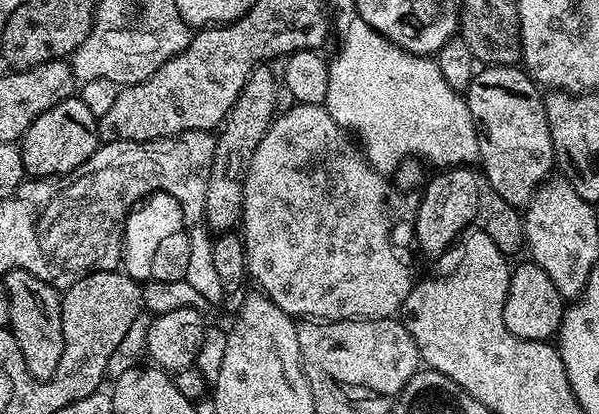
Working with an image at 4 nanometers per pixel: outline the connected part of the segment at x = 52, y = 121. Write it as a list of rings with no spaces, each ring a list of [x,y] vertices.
[[[77,95],[63,99],[55,103],[55,107],[40,113],[19,142],[26,174],[33,179],[62,177],[91,159],[93,152],[99,148],[98,120],[98,117],[91,115],[87,103],[83,103]]]

